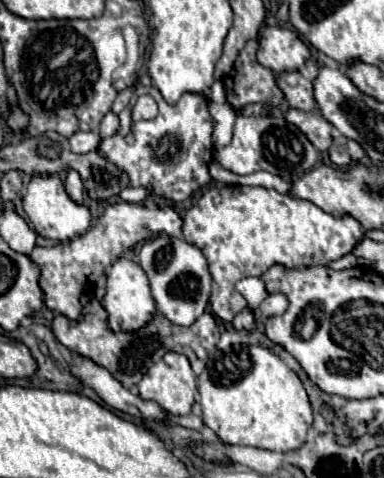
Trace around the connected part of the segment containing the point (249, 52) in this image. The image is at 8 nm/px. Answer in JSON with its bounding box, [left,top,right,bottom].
[221,41,283,111]

